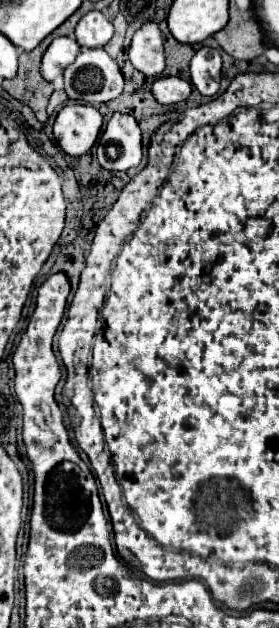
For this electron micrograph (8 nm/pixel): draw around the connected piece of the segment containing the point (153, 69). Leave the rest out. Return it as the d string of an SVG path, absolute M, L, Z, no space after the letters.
M144 22L132 36L130 62L146 76L158 76L164 70L164 48L158 22Z

